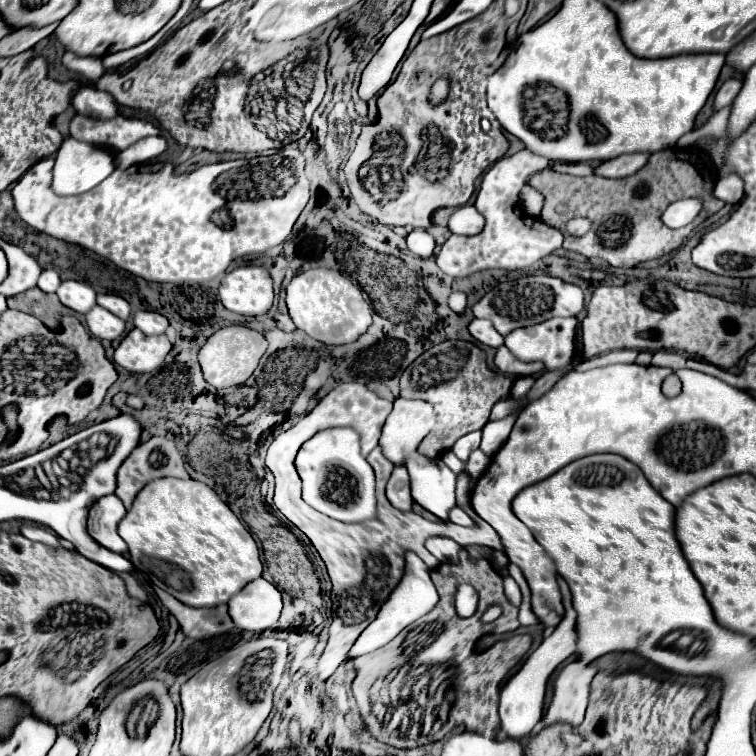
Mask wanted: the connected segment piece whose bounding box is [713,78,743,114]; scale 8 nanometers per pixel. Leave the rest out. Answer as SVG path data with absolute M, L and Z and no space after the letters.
M737 78L727 80L727 82L721 86L721 98L715 98L713 114L715 114L715 112L719 112L721 108L729 106L729 104L735 100L735 96L741 92L741 86L743 86L743 82L741 82L741 80L737 80Z

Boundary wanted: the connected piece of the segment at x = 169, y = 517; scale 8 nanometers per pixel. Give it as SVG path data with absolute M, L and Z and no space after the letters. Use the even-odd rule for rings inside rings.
M191 478L149 482L119 522L119 536L127 542L131 562L137 570L145 572L155 586L193 608L225 604L245 584L259 578L263 570L249 530L215 490ZM187 576L191 588L187 588Z

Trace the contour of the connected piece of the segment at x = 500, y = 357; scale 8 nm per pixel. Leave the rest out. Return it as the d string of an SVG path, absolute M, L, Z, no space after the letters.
M503 345L497 348L495 358L495 366L499 372L503 374L513 374L513 376L531 376L531 374L537 374L537 370L544 368L543 364L539 362L521 362L517 360L508 348Z

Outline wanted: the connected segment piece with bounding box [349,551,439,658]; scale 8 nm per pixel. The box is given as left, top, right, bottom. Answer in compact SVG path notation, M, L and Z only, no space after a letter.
M406 552L405 571L401 582L397 584L397 588L393 590L393 594L389 594L389 598L385 600L385 606L381 606L377 618L359 634L359 638L355 640L355 644L349 650L349 658L357 658L357 656L363 656L367 652L373 652L373 650L385 646L405 626L409 626L411 622L419 620L427 612L431 612L433 606L437 604L437 600L439 600L439 596L437 596L437 590L435 590L435 586L431 580L429 568L414 552Z

